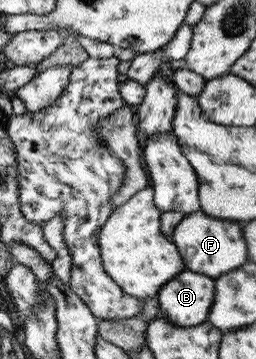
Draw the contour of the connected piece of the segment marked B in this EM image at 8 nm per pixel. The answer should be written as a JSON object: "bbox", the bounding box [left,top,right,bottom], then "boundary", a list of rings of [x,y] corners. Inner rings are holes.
{"bbox":[158,269,217,327],"boundary":[[[185,269],[162,286],[158,294],[160,314],[175,326],[192,327],[208,320],[217,285],[205,274]]]}

